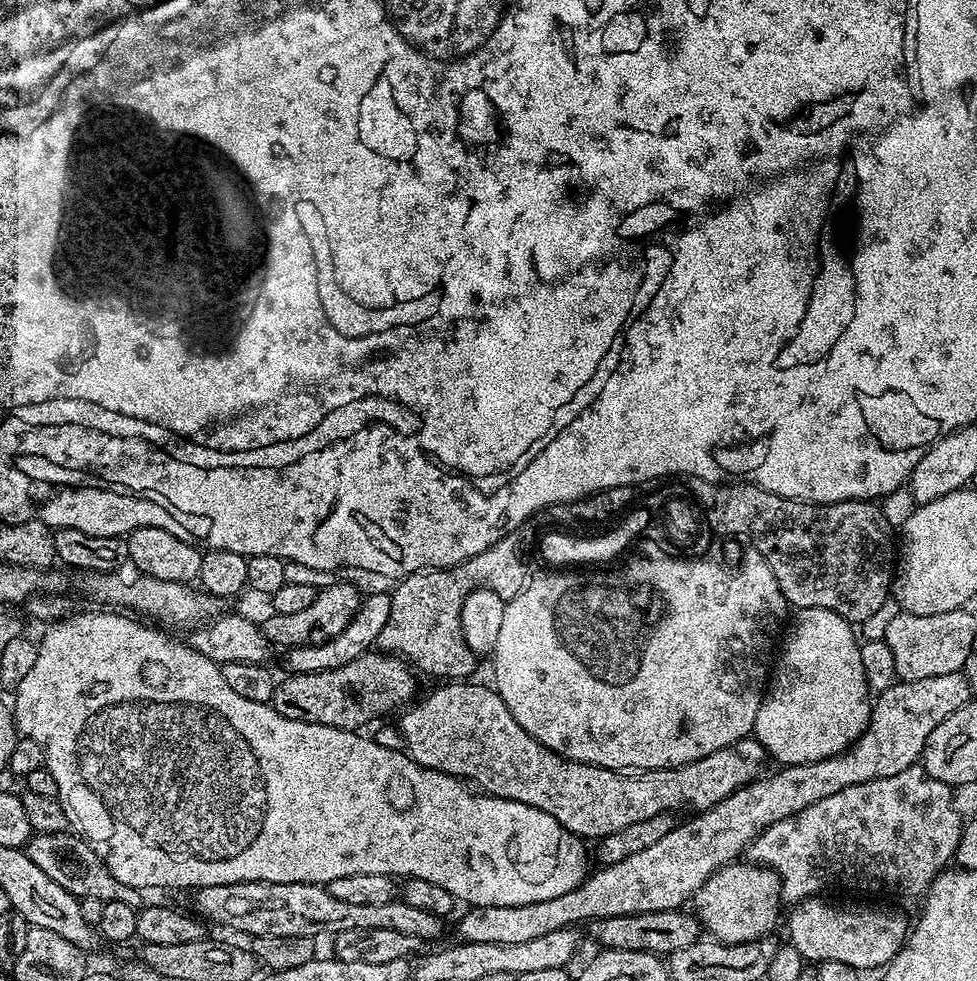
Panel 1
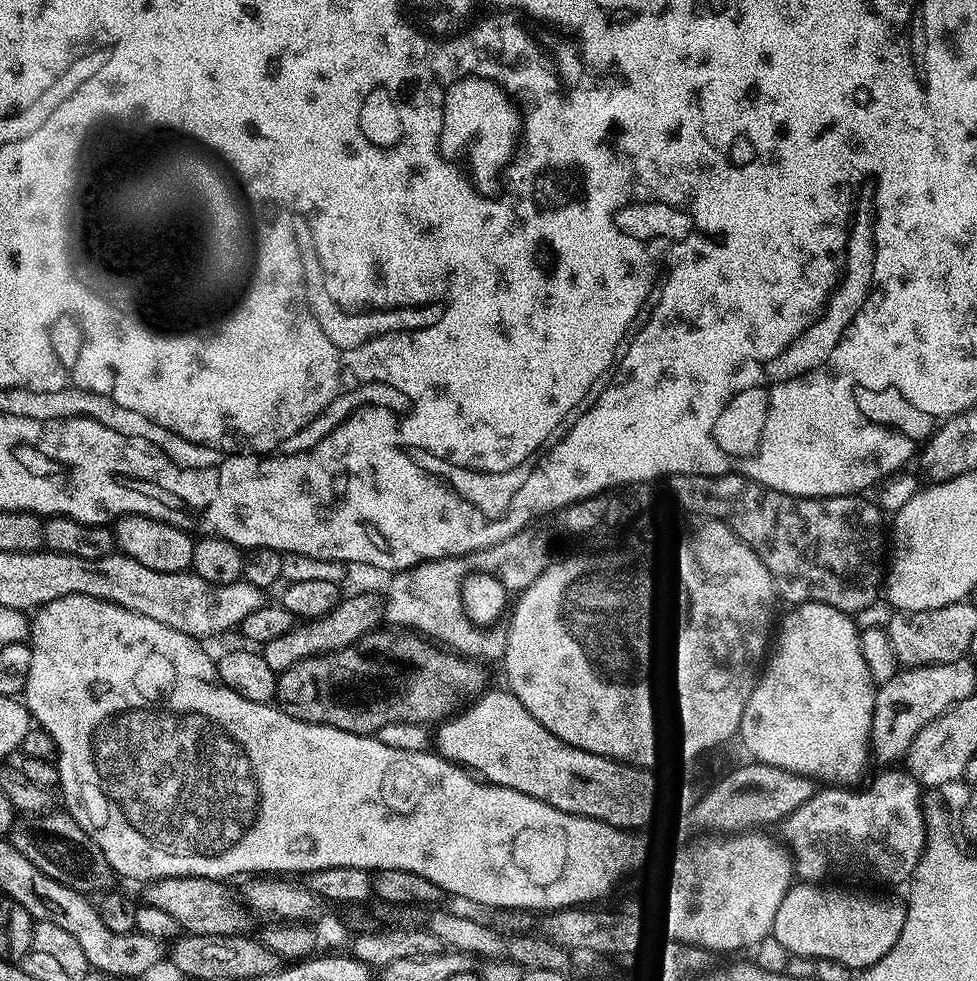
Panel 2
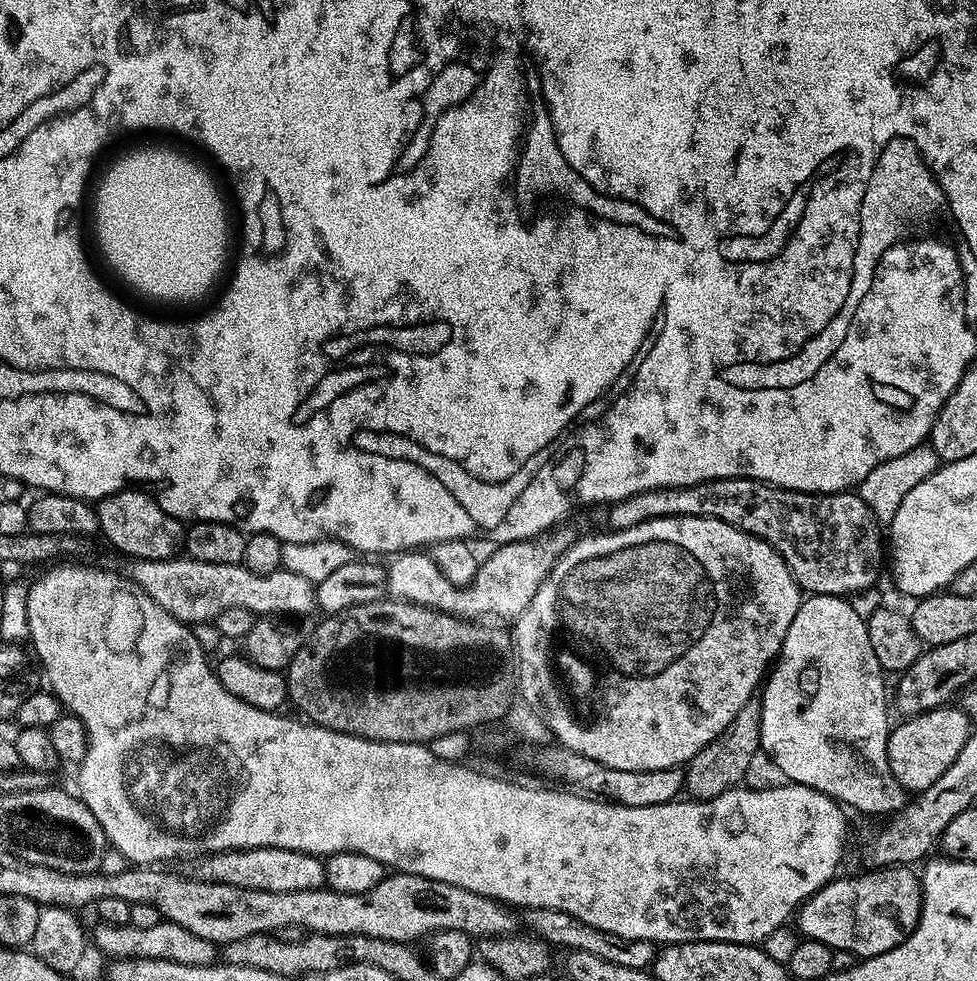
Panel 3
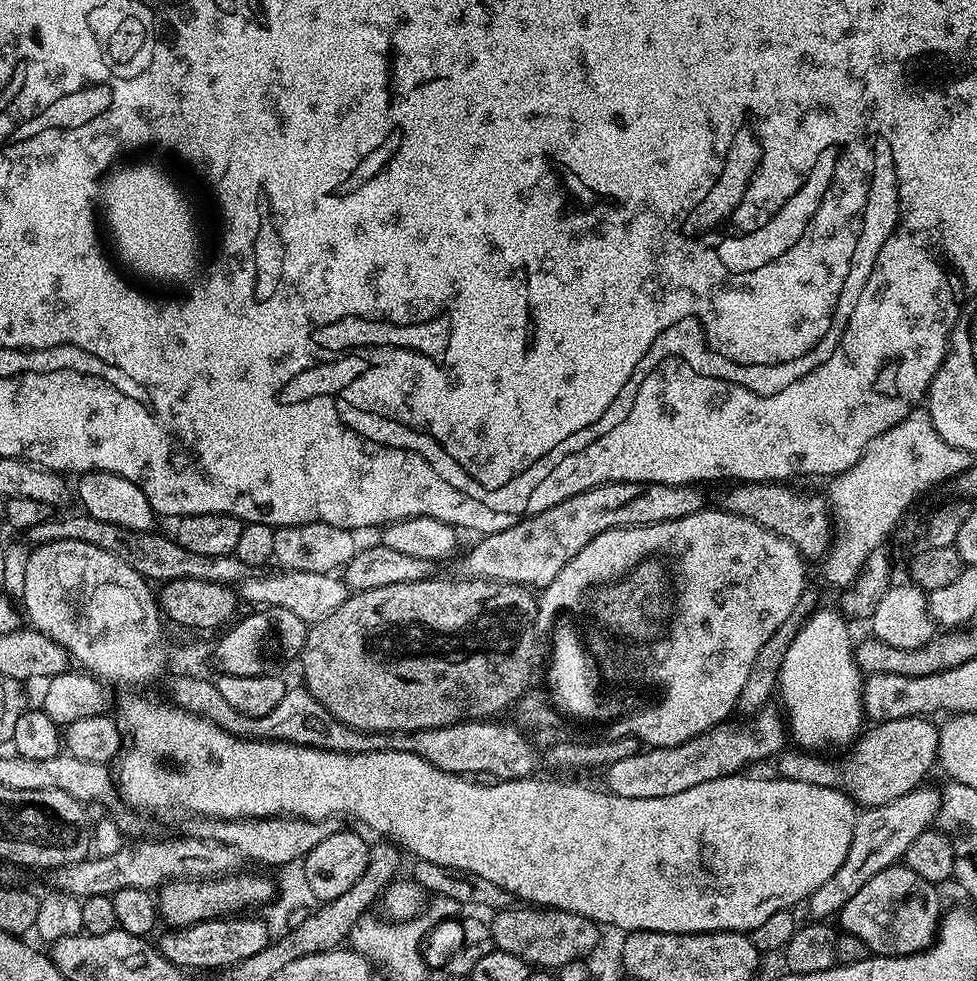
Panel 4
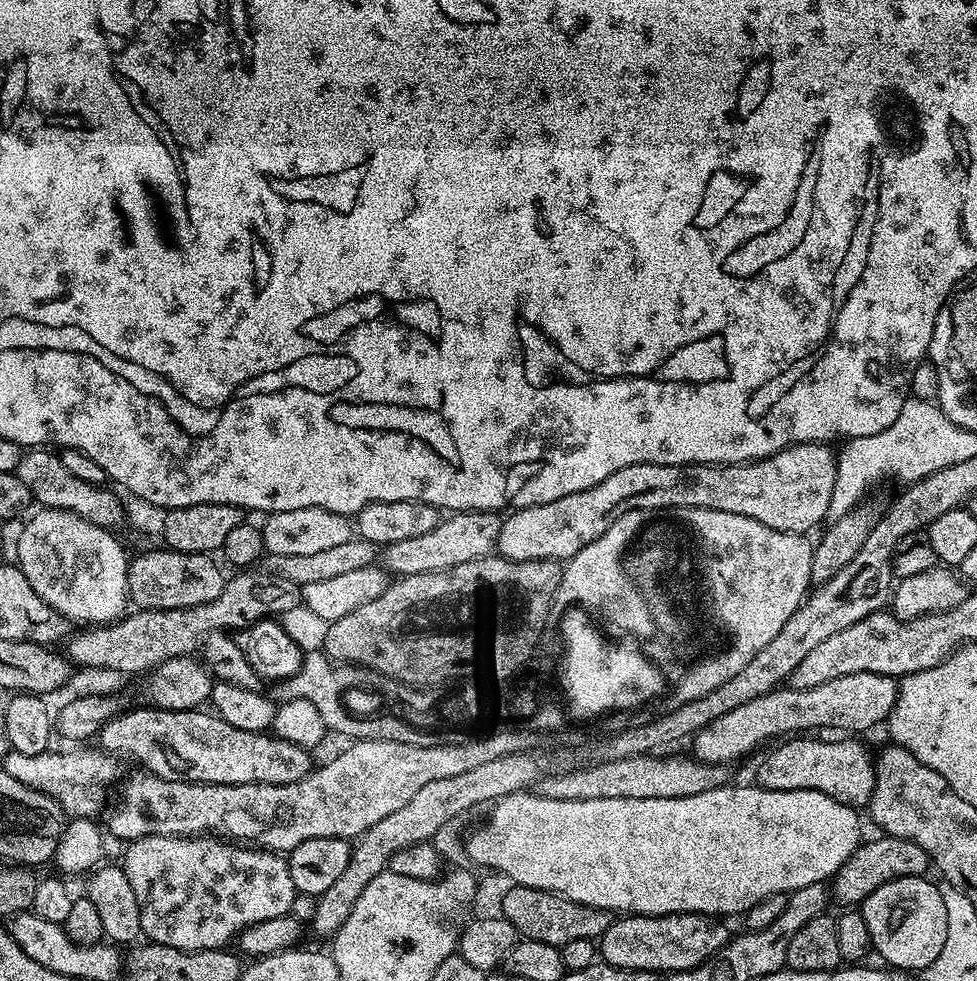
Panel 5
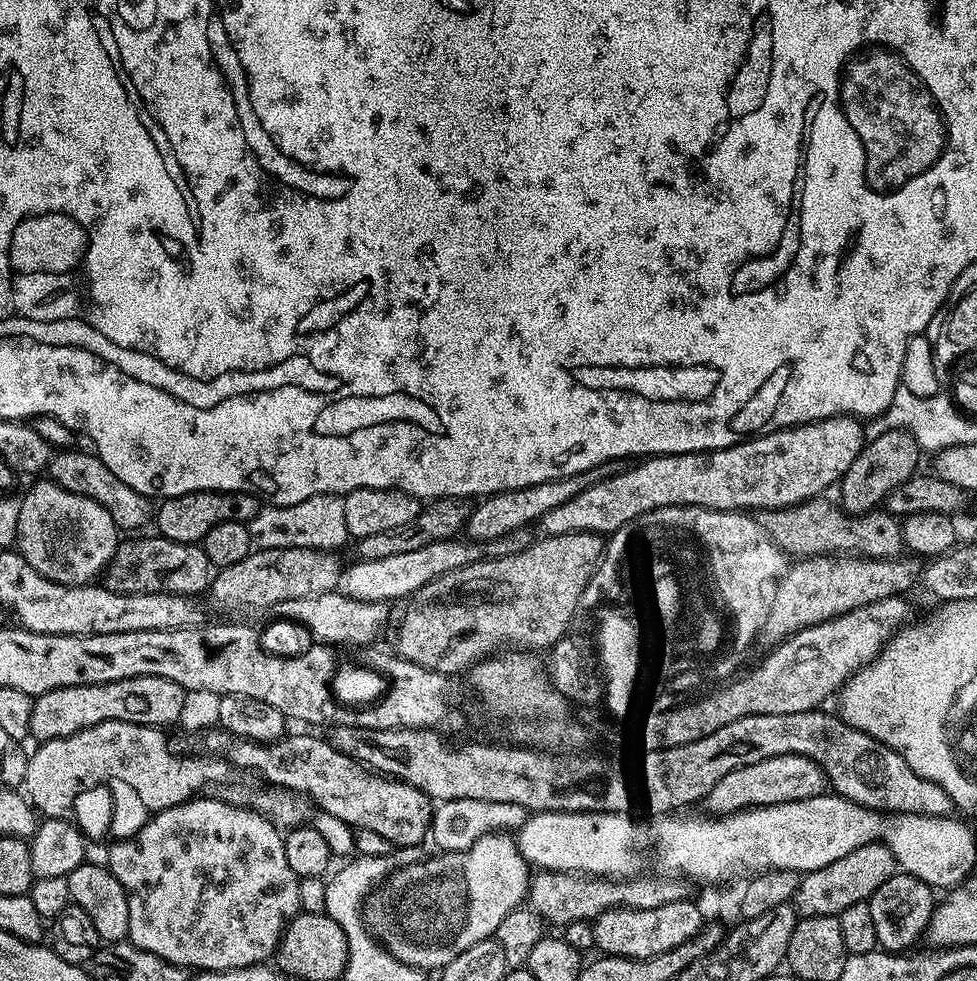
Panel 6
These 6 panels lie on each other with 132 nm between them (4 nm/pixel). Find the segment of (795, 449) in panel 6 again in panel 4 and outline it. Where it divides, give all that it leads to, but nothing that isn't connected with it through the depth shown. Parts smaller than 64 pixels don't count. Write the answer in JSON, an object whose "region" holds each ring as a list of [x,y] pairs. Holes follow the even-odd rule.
{"region":[[[625,480],[617,484],[599,484],[582,494],[574,494],[574,498],[558,502],[558,506],[550,506],[550,510],[519,520],[506,530],[481,535],[477,539],[480,541],[461,558],[459,575],[473,580],[501,580],[542,590],[554,582],[558,570],[562,570],[562,566],[566,566],[582,546],[598,538],[598,534],[615,528],[686,518],[705,507],[704,490],[691,484],[647,484]],[[740,482],[721,498],[719,507],[736,516],[758,522],[766,530],[789,540],[805,561],[819,561],[828,552],[834,535],[834,517],[829,501],[816,492],[799,492],[784,482]]]}

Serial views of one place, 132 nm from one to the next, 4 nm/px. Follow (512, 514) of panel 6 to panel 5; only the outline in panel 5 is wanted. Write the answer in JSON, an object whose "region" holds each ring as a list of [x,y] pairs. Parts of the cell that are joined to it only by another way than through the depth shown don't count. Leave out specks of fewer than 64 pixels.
{"region":[[[453,512],[445,515],[434,530],[419,538],[405,538],[403,542],[385,544],[379,549],[378,564],[393,577],[413,576],[427,572],[441,572],[462,562],[477,560],[496,552],[501,517],[495,512]]]}

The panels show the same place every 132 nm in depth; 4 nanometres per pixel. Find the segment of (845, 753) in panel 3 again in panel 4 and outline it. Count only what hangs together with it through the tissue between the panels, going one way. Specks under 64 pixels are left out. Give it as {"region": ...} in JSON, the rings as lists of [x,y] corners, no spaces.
{"region":[[[823,608],[816,609],[812,616],[804,624],[802,630],[798,632],[798,637],[794,638],[794,642],[790,644],[790,649],[786,652],[785,661],[782,664],[782,670],[780,671],[780,682],[778,685],[778,694],[780,699],[782,698],[784,704],[782,703],[784,714],[786,717],[786,726],[788,729],[789,737],[797,743],[797,747],[804,750],[821,751],[828,750],[824,748],[836,748],[842,746],[842,748],[849,747],[863,731],[864,725],[862,722],[865,721],[865,714],[863,710],[863,681],[864,674],[860,671],[859,666],[856,662],[855,656],[855,643],[852,640],[852,634],[847,626],[847,619],[837,610],[823,610]]]}

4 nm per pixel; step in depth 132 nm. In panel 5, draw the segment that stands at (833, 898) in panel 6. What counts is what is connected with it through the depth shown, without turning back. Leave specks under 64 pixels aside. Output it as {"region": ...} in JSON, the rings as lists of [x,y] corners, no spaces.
{"region":[[[887,834],[877,835],[877,840],[865,839],[860,847],[850,854],[848,861],[836,871],[831,877],[830,892],[844,903],[844,906],[860,906],[878,886],[886,886],[886,882],[894,882],[898,878],[907,876],[924,876],[927,868],[930,868],[930,861],[926,850],[918,846],[918,842],[903,840],[897,836]]]}

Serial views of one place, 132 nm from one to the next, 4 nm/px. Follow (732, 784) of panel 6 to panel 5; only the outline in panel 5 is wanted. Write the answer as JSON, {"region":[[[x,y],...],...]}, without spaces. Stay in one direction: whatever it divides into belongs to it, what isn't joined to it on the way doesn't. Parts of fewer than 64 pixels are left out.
{"region":[[[788,738],[783,742],[777,743],[776,748],[764,761],[760,764],[760,769],[756,772],[755,783],[766,790],[818,790],[822,794],[826,794],[830,798],[834,798],[838,802],[842,802],[846,806],[855,808],[857,810],[863,809],[868,801],[872,798],[872,791],[874,790],[874,782],[876,781],[876,762],[873,753],[868,753],[868,748],[864,744],[859,744],[859,739],[856,738],[840,738],[844,740],[812,740],[816,738]]]}

